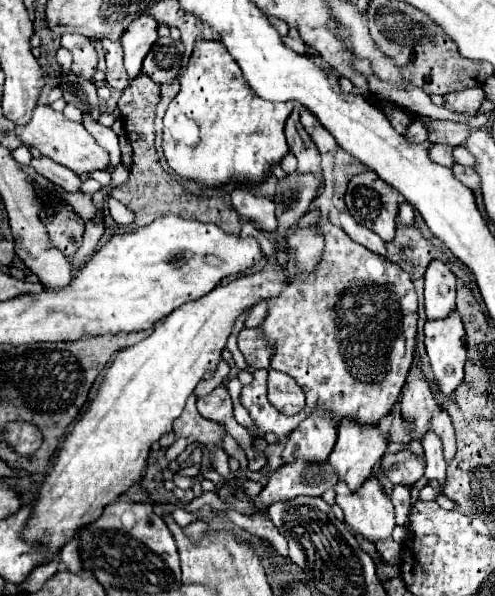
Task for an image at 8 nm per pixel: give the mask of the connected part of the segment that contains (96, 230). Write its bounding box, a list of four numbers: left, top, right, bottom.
[73,221,103,269]

